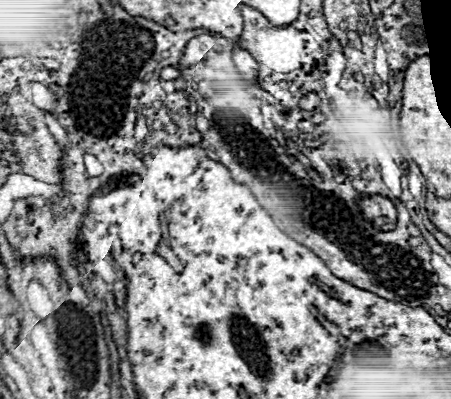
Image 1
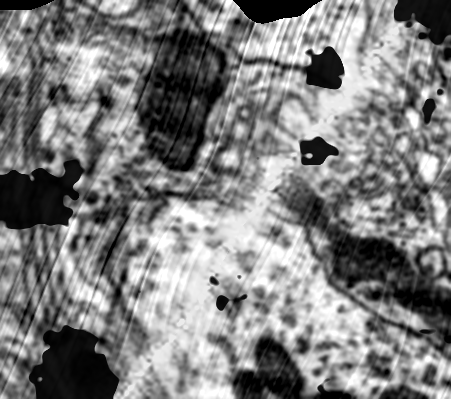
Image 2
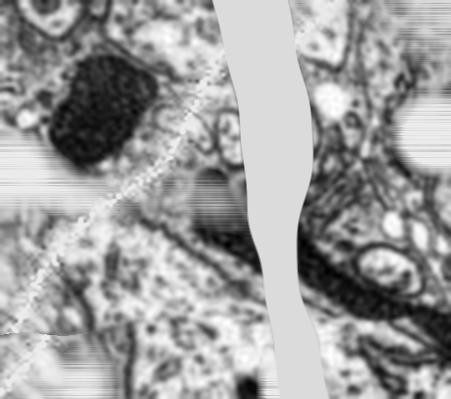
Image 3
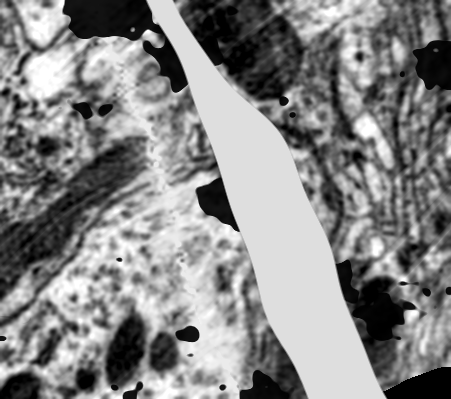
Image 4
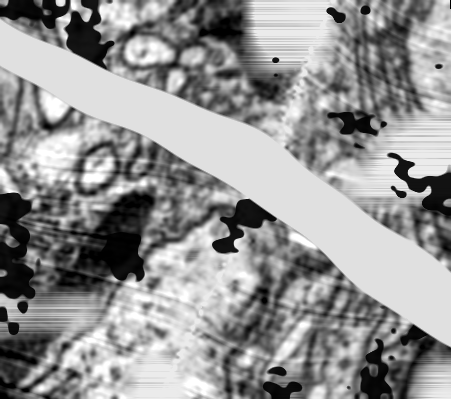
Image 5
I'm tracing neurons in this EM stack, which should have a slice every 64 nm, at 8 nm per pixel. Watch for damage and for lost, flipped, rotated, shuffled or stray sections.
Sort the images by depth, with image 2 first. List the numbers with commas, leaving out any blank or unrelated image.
2, 4, 1, 5, 3

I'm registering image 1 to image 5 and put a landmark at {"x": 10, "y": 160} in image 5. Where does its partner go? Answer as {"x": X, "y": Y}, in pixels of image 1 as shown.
{"x": 325, "y": 47}

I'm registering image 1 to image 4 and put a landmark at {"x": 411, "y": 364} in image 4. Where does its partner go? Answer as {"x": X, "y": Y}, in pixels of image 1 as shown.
{"x": 51, "y": 390}

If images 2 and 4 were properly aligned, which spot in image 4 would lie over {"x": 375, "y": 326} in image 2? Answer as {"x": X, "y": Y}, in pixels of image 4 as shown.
{"x": 43, "y": 301}

